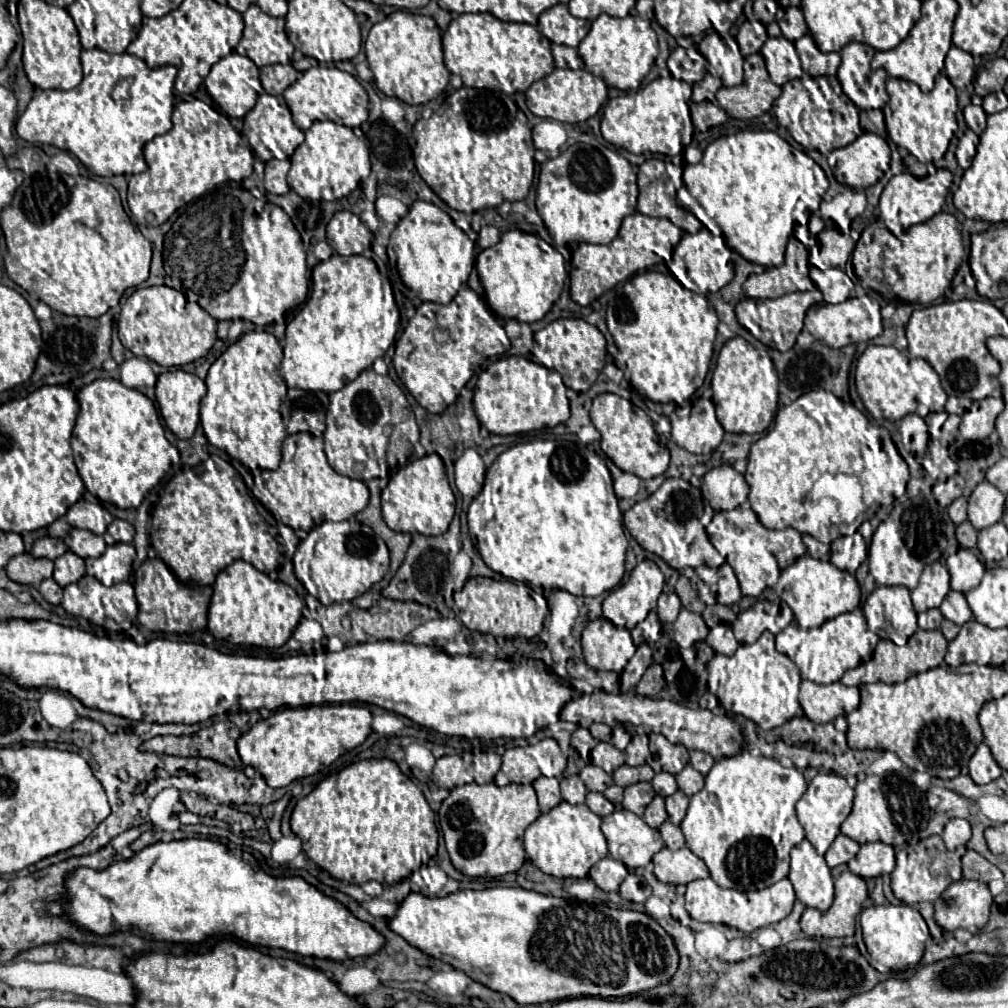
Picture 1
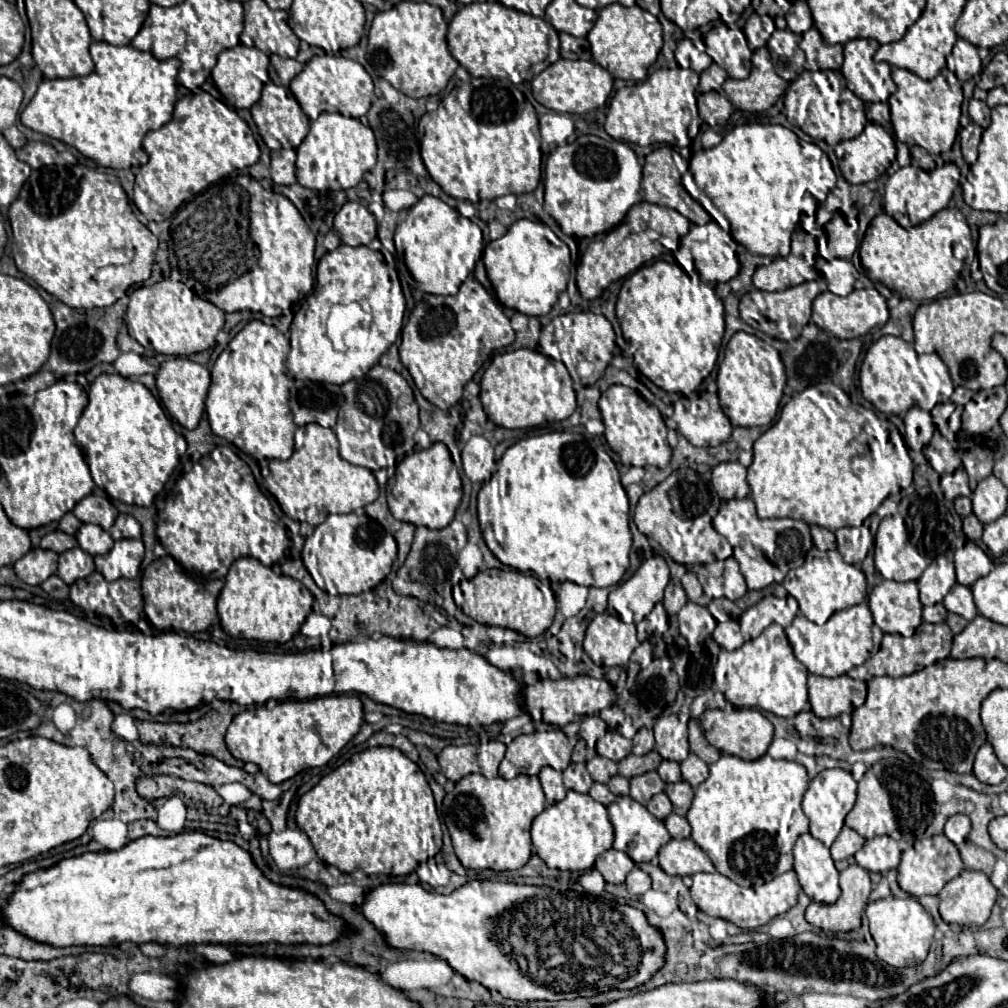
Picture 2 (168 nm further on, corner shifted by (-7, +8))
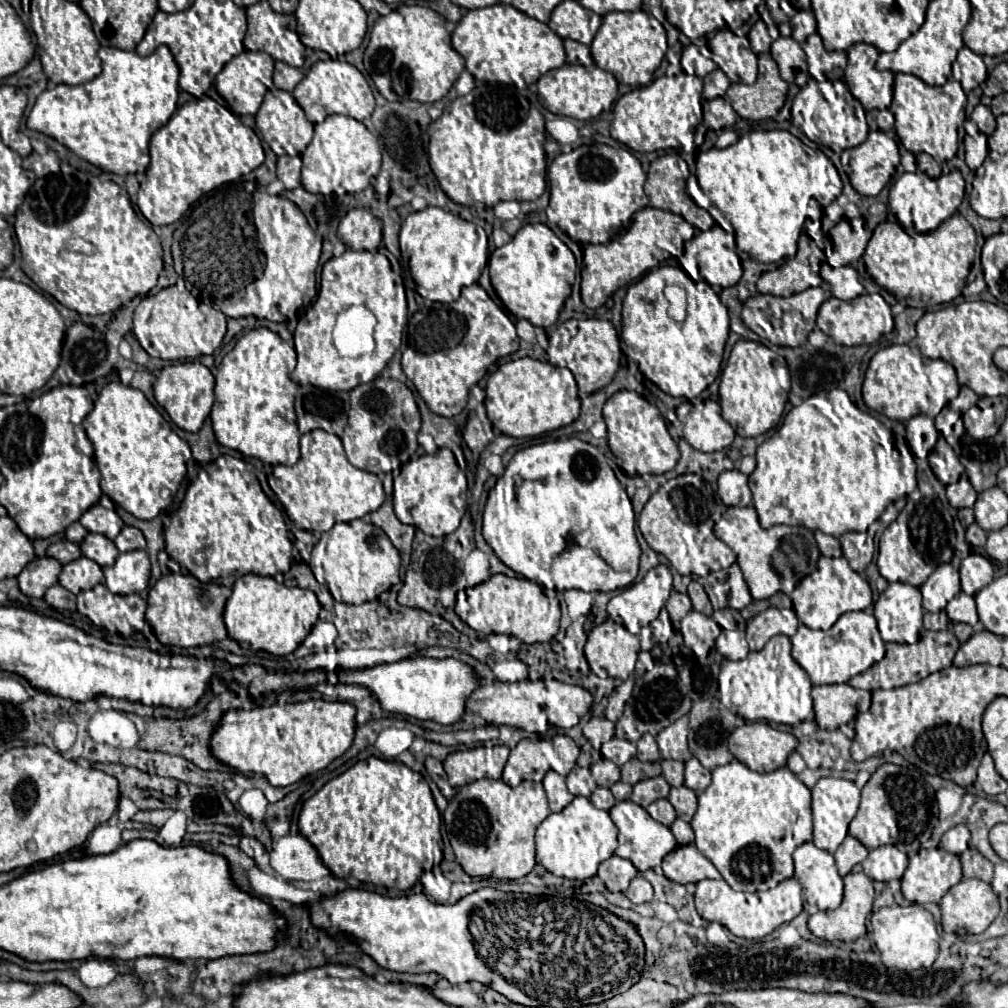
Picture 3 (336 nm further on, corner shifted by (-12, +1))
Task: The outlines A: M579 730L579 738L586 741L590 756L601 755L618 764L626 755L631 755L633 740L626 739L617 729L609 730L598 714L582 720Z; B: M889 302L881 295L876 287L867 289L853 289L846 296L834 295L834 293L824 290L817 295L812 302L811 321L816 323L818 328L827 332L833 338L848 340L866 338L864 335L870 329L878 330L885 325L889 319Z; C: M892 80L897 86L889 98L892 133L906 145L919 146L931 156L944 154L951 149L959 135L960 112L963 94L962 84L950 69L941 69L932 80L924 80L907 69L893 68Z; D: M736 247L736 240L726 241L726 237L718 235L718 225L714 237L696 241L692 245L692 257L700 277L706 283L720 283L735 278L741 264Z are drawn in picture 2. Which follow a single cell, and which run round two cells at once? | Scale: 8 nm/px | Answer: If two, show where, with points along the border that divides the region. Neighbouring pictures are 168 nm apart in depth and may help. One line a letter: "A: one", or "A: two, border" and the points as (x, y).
A: two, border (608, 729), (595, 741), (594, 751), (596, 753)
B: one
C: one
D: one

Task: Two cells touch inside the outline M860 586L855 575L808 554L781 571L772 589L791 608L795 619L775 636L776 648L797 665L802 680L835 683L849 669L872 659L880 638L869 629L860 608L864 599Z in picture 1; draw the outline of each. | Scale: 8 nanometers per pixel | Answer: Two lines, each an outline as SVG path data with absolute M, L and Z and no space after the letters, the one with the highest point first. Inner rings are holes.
M806 554L781 571L772 589L791 608L794 622L802 629L811 629L820 627L842 613L860 608L864 599L860 586L855 575L838 569L830 561L813 559Z
M861 608L842 613L817 628L802 629L792 622L775 636L777 651L787 655L797 665L802 680L822 685L840 681L846 671L872 659L879 640L877 633L869 629Z

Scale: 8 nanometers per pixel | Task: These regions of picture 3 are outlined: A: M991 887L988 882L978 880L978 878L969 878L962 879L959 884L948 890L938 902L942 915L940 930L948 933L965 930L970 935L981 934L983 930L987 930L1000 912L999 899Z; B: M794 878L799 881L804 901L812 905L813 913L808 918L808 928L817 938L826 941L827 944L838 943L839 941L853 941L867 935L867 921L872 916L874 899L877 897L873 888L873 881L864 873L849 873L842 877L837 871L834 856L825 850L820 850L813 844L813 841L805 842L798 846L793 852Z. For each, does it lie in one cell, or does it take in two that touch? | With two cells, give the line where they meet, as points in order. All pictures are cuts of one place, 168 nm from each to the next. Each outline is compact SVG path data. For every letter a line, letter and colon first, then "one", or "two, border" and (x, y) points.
A: one
B: two, border (843, 877), (842, 900), (838, 906), (831, 910), (815, 910)

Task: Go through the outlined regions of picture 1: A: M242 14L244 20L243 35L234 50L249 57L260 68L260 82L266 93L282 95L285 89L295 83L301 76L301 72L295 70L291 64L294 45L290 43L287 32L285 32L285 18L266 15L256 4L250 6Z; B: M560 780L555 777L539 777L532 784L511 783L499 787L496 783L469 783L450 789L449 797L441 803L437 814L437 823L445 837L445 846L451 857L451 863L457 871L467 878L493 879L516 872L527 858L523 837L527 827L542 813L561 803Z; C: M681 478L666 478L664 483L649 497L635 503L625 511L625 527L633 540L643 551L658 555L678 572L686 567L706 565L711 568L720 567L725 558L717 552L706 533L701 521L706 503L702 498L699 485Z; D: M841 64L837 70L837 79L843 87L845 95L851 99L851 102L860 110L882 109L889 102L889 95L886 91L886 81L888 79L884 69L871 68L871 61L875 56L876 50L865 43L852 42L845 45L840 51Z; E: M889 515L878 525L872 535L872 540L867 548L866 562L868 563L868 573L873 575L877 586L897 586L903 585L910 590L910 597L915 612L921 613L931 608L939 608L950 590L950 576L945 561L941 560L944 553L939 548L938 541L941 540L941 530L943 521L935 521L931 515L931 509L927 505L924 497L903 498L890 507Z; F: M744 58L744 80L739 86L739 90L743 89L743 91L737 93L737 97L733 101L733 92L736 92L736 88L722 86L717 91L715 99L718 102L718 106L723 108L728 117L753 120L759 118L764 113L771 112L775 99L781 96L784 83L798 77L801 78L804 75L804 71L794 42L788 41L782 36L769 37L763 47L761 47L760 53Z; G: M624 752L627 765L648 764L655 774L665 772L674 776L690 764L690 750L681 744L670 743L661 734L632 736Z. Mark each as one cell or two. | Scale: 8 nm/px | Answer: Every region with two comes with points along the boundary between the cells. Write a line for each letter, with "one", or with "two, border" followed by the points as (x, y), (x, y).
A: two, border (290, 64), (266, 64), (260, 68)
B: two, border (532, 783), (539, 809), (542, 812)
C: one
D: one
E: two, border (940, 560), (937, 559), (930, 562), (922, 570), (916, 585), (910, 590)
F: two, border (760, 53), (769, 77), (781, 86)
G: two, border (647, 737), (649, 753), (645, 759), (646, 763)

